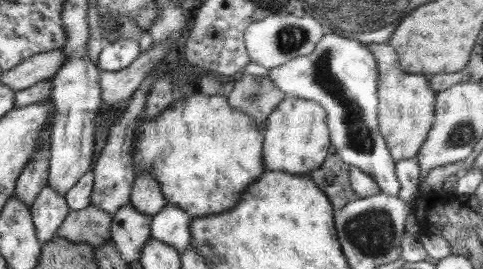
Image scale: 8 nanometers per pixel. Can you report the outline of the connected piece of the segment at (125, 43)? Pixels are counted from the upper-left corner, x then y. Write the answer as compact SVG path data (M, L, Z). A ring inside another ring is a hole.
M119 37L101 51L96 65L99 70L118 72L129 67L137 59L138 41L135 38Z

